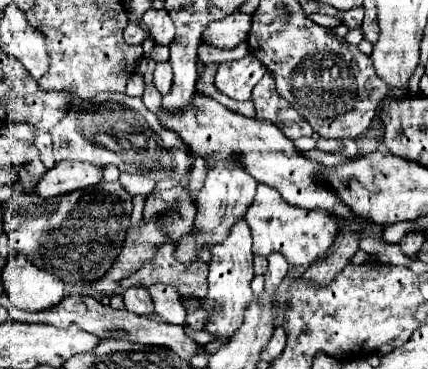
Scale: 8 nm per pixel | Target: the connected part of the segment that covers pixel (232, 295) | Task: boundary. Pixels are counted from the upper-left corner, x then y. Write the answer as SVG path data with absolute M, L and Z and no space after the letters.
M235 221L227 241L223 245L215 245L211 249L211 263L209 263L209 293L211 301L219 305L215 313L211 313L211 321L207 321L207 333L219 339L229 339L239 325L243 323L243 311L247 303L253 299L251 293L251 279L253 279L253 253L251 253L251 231L247 229L247 221Z

